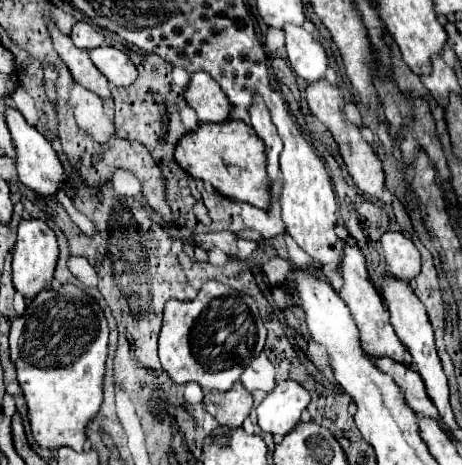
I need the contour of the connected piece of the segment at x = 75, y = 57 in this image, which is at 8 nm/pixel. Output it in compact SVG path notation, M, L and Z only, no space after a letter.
M46 19L46 23L50 25L50 33L52 33L52 41L54 41L54 49L60 55L60 59L66 63L66 67L70 69L74 81L78 85L82 85L84 89L96 93L102 99L110 97L110 87L108 87L108 79L94 67L94 63L90 61L90 55L86 49L78 49L74 47L72 39L58 33L54 29L54 25L50 23L50 19Z

